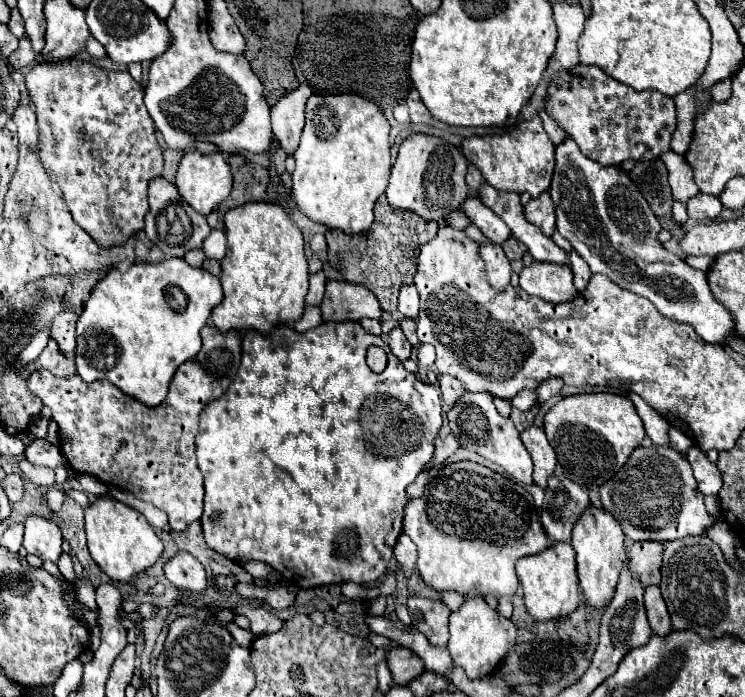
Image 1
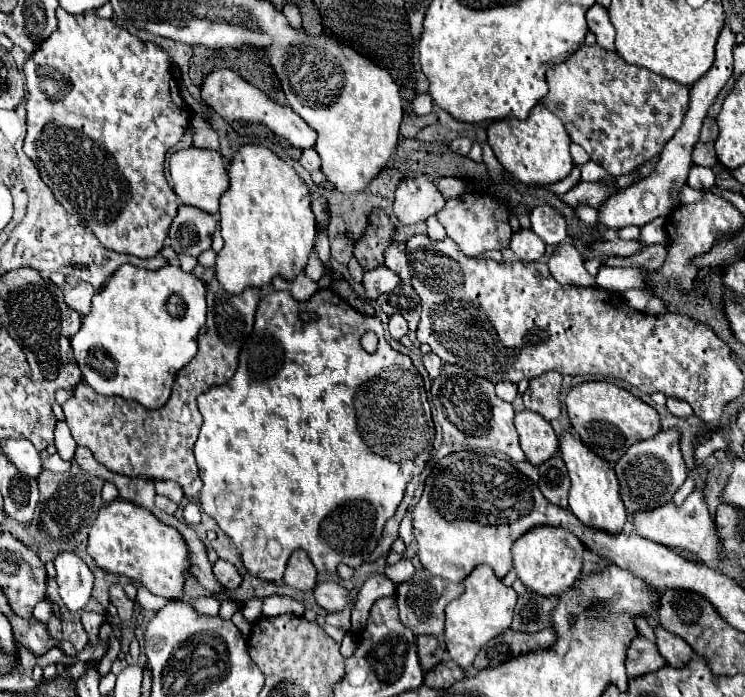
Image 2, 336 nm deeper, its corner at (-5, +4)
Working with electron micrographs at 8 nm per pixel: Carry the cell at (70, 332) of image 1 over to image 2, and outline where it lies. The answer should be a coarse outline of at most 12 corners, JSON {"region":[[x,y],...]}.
{"region":[[65,278],[65,304],[89,314],[95,288],[79,278]]}

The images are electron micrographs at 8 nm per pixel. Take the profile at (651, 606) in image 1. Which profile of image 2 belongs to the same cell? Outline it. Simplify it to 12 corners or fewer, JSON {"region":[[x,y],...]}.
{"region":[[655,628],[661,656],[681,668],[693,650],[681,636]]}

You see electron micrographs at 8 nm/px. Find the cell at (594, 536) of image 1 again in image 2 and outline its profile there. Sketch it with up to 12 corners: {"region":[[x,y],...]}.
{"region":[[569,432],[561,454],[569,510],[589,528],[621,532],[627,512],[613,468]]}

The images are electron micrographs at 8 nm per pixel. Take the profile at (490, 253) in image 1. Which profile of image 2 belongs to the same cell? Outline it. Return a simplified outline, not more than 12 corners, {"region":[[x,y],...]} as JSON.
{"region":[[475,192],[437,212],[465,256],[507,248],[509,208]]}

